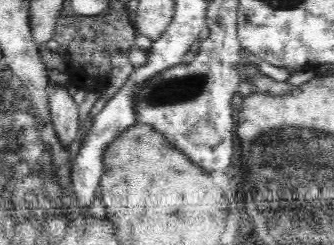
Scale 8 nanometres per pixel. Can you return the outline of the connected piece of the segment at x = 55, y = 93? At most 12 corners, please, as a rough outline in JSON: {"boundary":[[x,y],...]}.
{"boundary":[[47,87],[56,137],[66,150],[79,134],[79,106]]}

